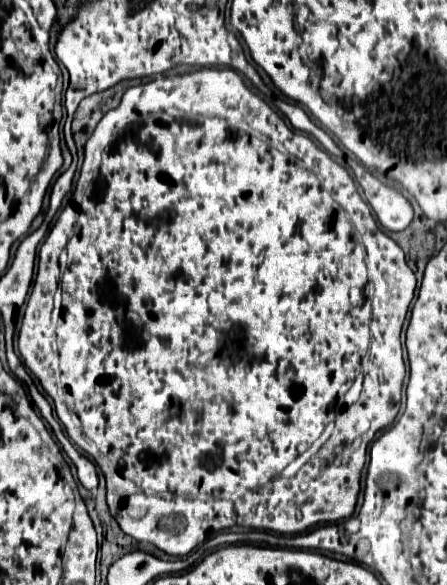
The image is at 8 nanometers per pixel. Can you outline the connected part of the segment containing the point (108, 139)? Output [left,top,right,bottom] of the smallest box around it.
[18,67,416,557]

